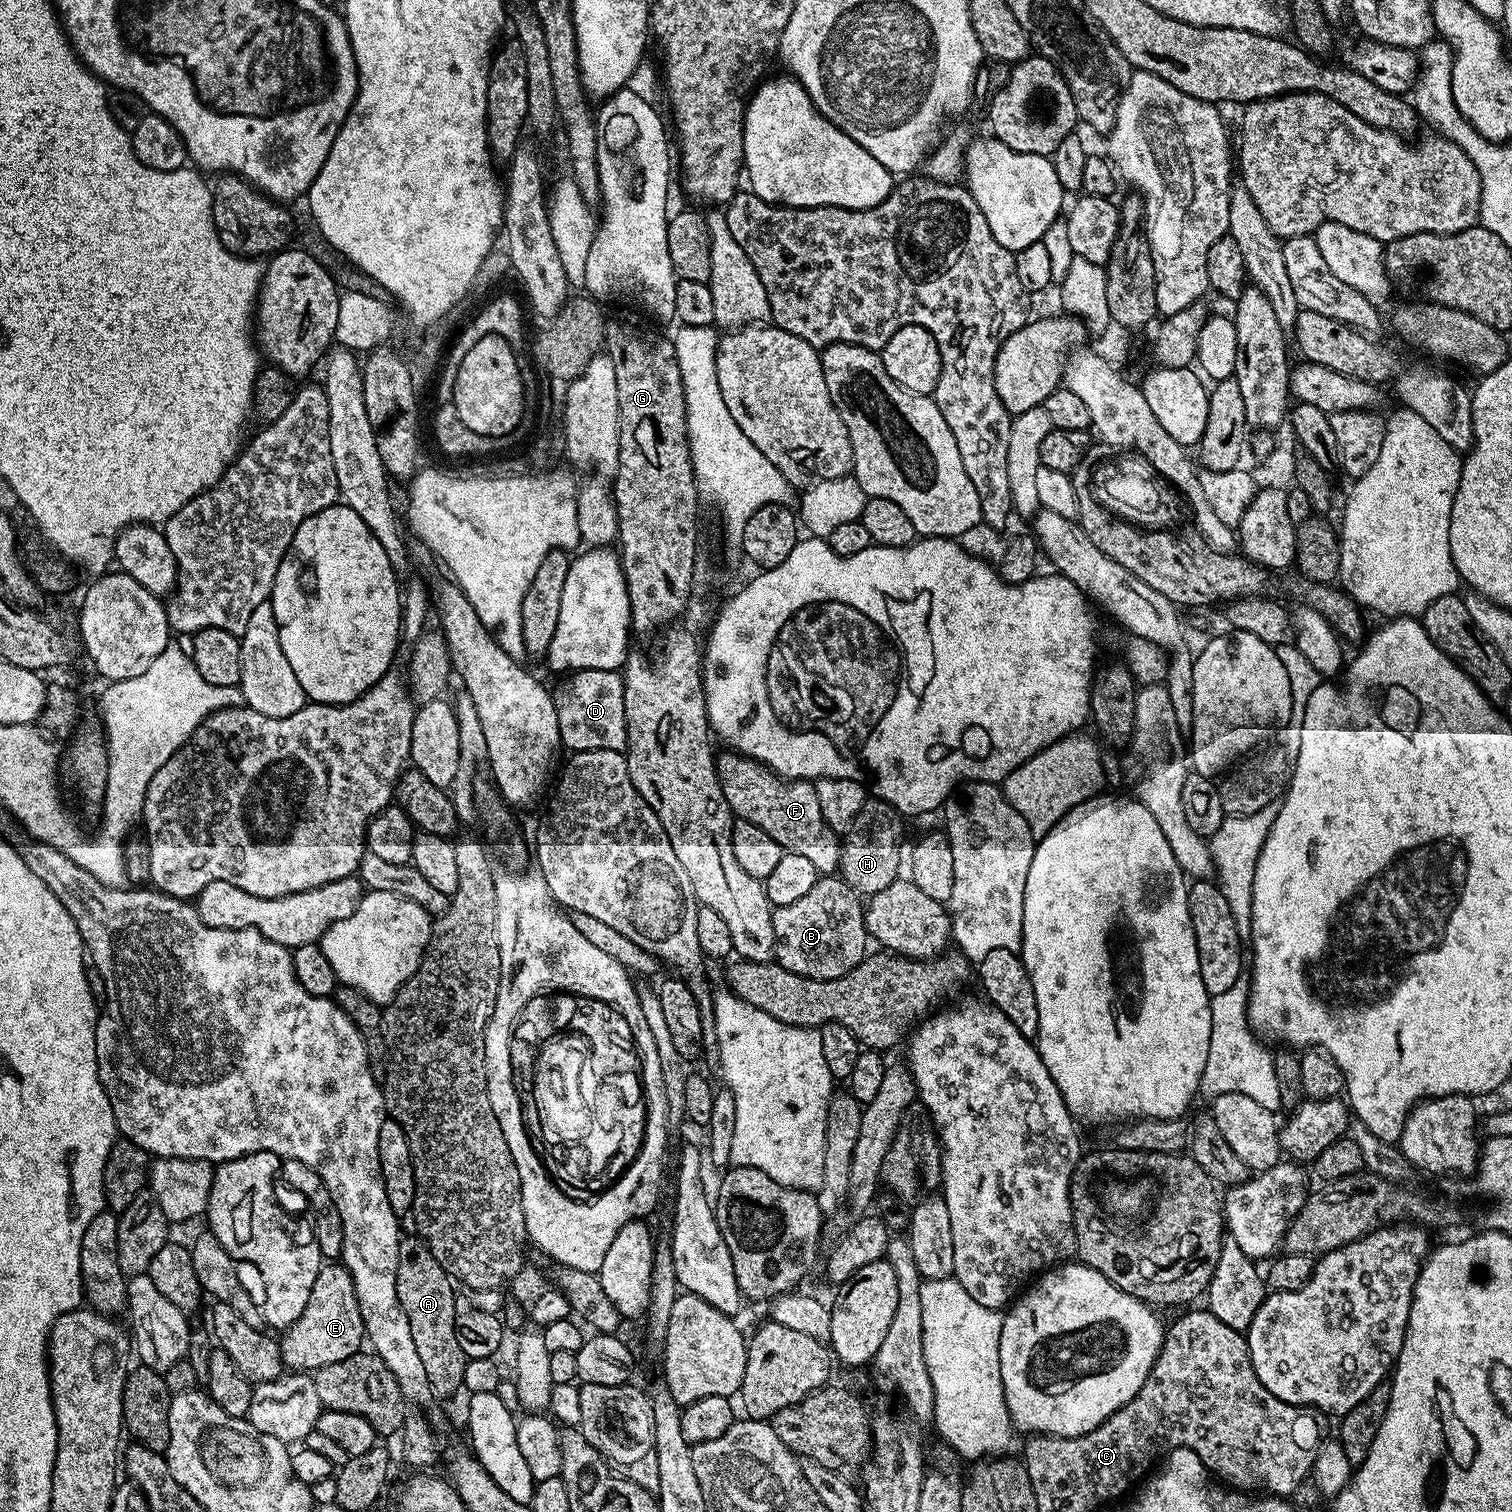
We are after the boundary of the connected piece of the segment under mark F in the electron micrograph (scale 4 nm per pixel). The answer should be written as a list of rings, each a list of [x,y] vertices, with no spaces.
[[[725,751],[717,757],[716,770],[719,774],[720,784],[723,785],[723,797],[726,798],[733,815],[737,819],[754,823],[769,834],[770,838],[778,842],[784,851],[799,854],[813,863],[817,873],[833,875],[840,865],[841,839],[835,827],[828,824],[818,800],[817,790],[811,781],[794,780],[784,781],[775,771],[765,764],[748,757],[740,757],[733,751]]]

